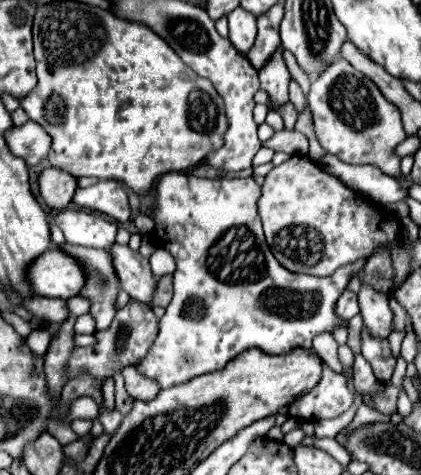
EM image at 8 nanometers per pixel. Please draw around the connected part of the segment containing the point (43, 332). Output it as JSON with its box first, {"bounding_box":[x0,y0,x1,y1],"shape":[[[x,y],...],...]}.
{"bounding_box":[26,327,50,357],"shape":[[[36,327],[36,329],[30,333],[30,337],[26,339],[26,343],[28,343],[28,347],[32,349],[32,353],[44,357],[44,353],[46,353],[46,349],[48,349],[48,345],[50,345],[50,329],[48,329],[48,327]]]}

